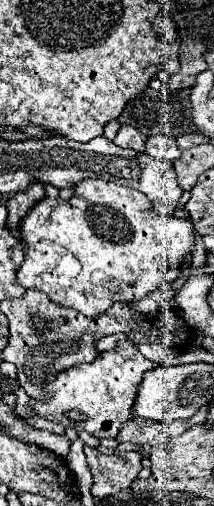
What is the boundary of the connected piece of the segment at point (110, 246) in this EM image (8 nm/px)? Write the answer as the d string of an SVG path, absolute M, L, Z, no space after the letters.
M85 179L85 181L81 181L81 183L75 185L73 197L71 197L69 201L63 201L63 199L59 199L59 197L55 197L55 199L51 199L51 197L41 199L41 201L27 213L27 217L23 219L23 223L21 223L21 239L23 239L23 243L25 243L25 261L23 261L23 265L17 269L17 281L19 281L25 289L39 289L39 291L43 291L45 295L49 295L49 299L51 299L53 303L59 303L59 305L69 307L69 309L77 309L77 313L81 313L81 315L85 315L85 317L97 317L97 315L105 313L115 301L125 301L125 303L129 303L129 301L139 301L139 299L143 299L147 293L159 289L163 283L171 283L171 281L175 281L177 277L181 277L181 273L183 273L183 269L185 269L185 267L183 267L183 261L193 255L195 229L193 229L193 221L191 221L189 217L181 219L181 217L175 217L175 215L173 215L173 217L163 217L163 215L159 215L159 213L153 209L151 201L149 201L143 193L139 193L139 191L135 191L135 189L117 185L117 183L113 183L113 181Z

